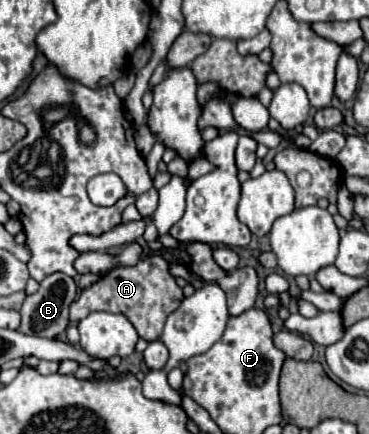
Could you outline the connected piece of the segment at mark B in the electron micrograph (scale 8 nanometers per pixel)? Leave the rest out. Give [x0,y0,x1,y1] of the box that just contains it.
[19,272,77,338]

